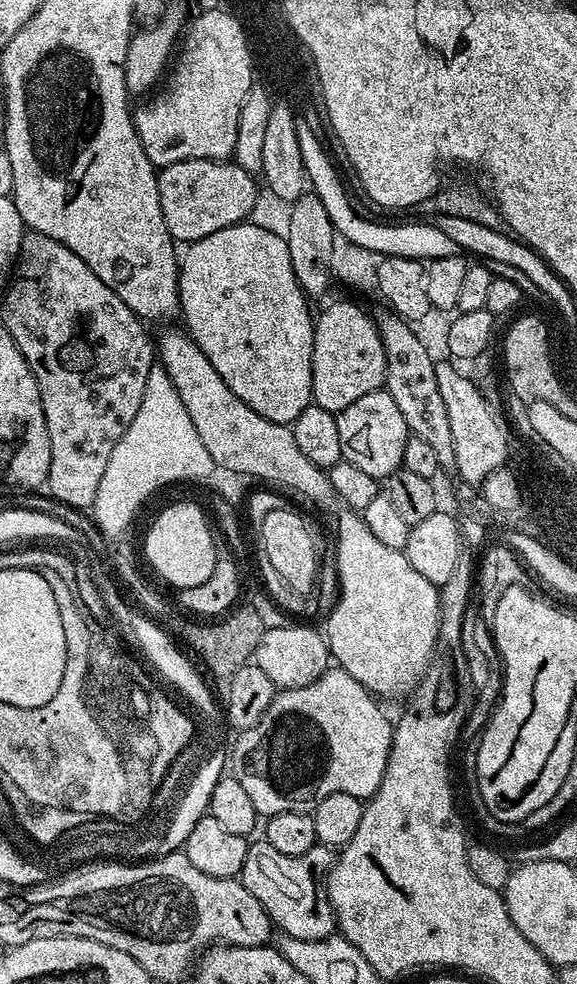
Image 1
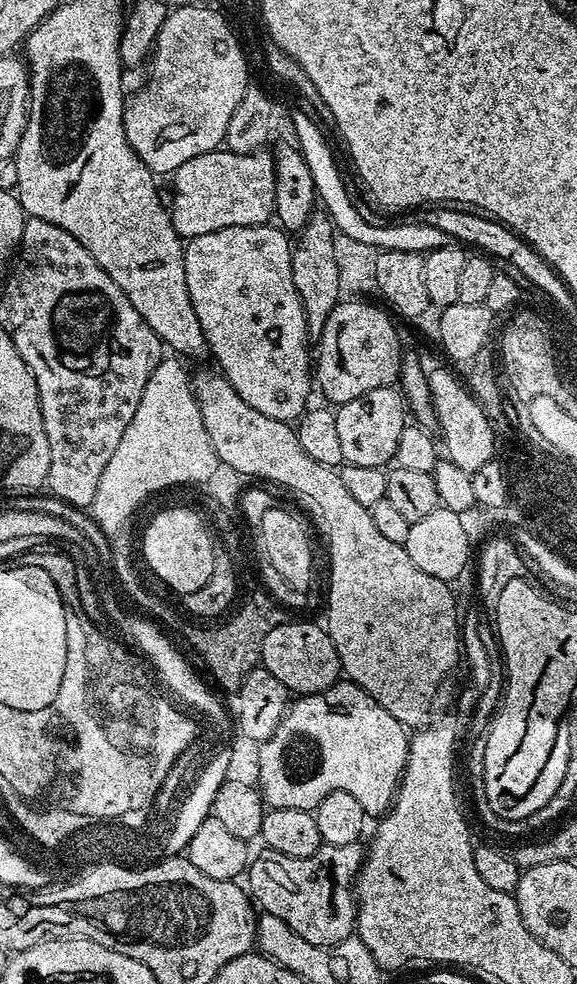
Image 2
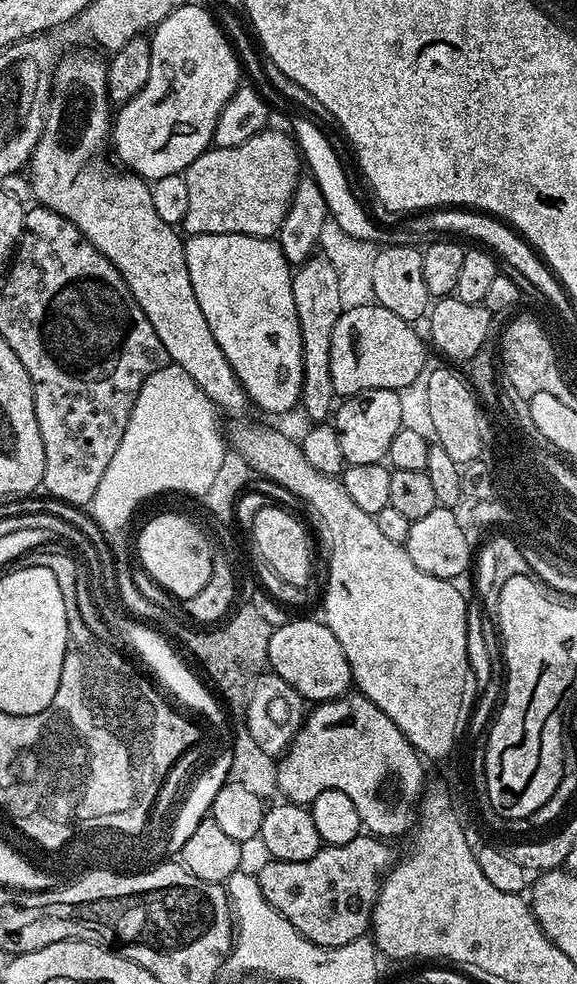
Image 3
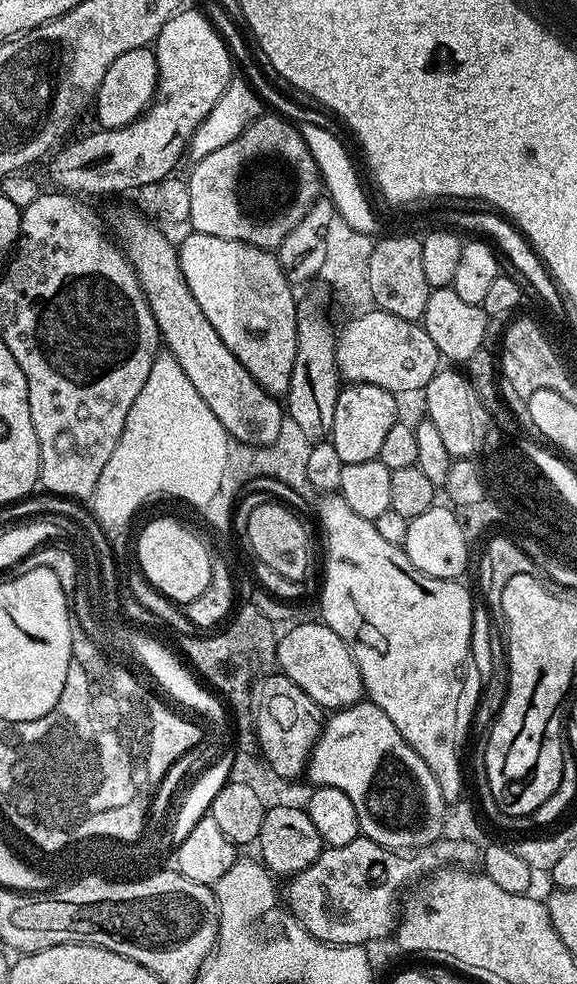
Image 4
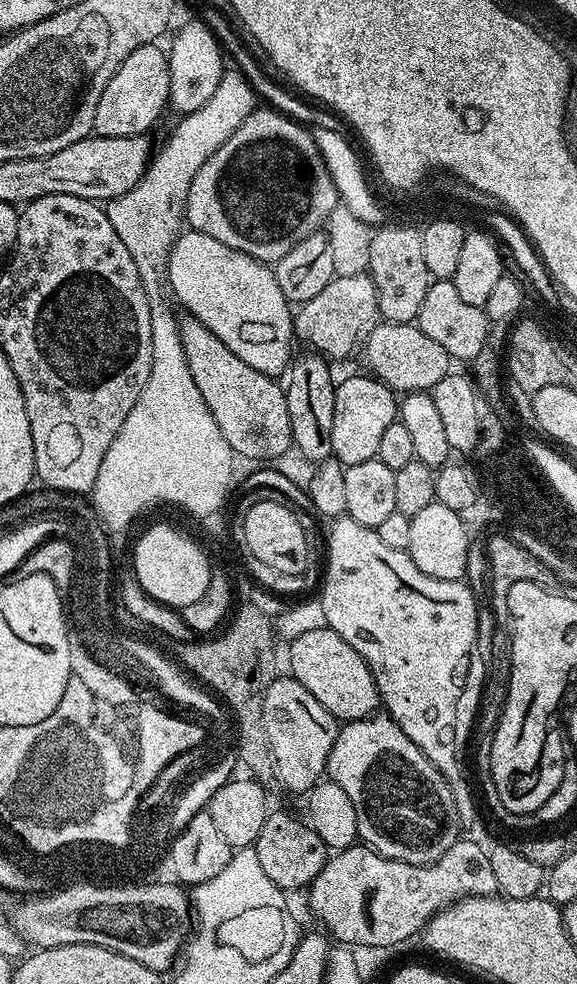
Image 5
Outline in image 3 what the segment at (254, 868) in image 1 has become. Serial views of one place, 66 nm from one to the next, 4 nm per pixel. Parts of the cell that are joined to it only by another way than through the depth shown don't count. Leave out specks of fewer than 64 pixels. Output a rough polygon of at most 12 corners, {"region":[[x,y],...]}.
{"region":[[361,834],[255,873],[266,902],[323,948],[361,939],[394,863]]}

